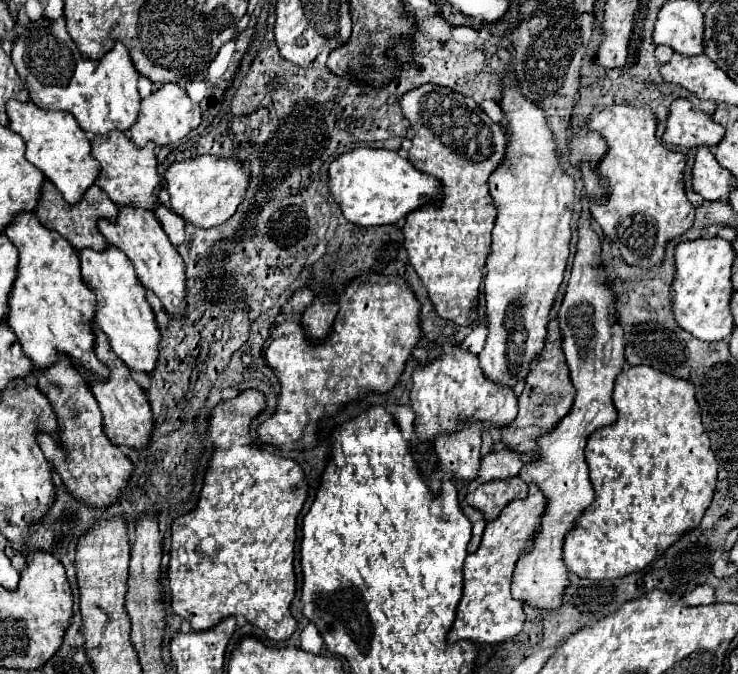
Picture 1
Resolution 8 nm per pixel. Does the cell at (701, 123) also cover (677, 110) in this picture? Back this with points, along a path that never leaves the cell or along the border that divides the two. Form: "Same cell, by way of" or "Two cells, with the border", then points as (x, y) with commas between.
Same cell, by way of (689, 119)

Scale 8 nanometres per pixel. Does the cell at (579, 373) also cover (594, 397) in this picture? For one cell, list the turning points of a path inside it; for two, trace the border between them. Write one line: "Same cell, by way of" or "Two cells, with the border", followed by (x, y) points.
Same cell, by way of (587, 385)

